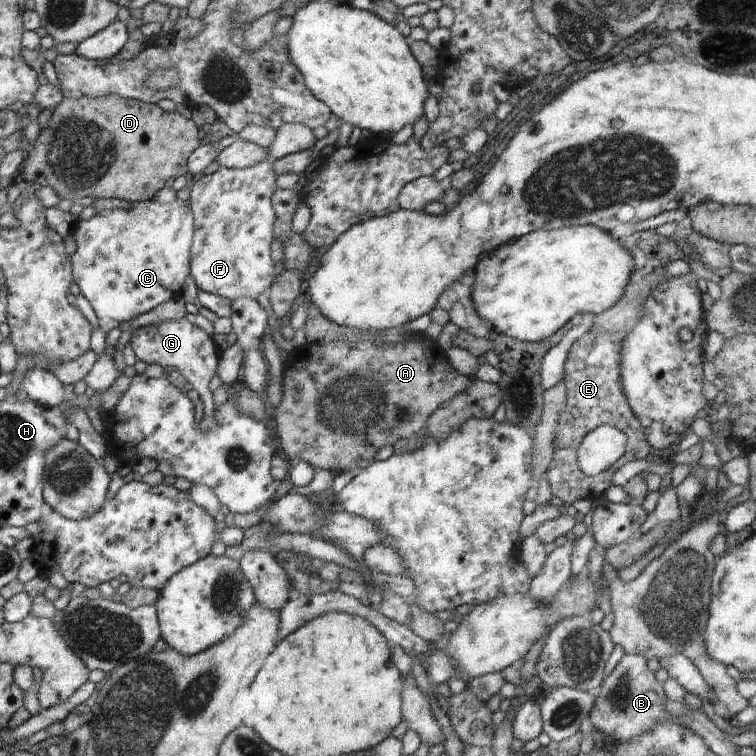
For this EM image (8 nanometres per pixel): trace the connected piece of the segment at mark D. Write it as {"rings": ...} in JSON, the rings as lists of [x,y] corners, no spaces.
{"rings":[[[117,94],[104,95],[103,97],[80,97],[71,99],[63,97],[62,102],[54,109],[52,116],[48,122],[47,127],[39,134],[36,144],[28,146],[26,150],[26,159],[18,174],[18,181],[21,184],[34,184],[43,186],[50,186],[53,188],[62,199],[75,199],[76,197],[90,196],[90,198],[120,198],[120,200],[127,200],[133,203],[134,201],[145,201],[154,199],[156,193],[161,188],[166,186],[168,180],[175,180],[182,174],[187,172],[187,160],[193,150],[196,150],[201,144],[198,138],[197,124],[192,119],[187,119],[177,112],[164,111],[157,104],[145,103],[136,99],[127,99]]]}

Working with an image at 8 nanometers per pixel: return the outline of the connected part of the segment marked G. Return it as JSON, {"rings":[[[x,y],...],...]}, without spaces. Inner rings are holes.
{"rings":[[[184,318],[179,321],[164,321],[138,327],[134,330],[128,345],[134,350],[138,360],[142,360],[146,364],[158,364],[162,368],[172,366],[184,375],[184,378],[192,384],[193,389],[198,392],[203,401],[204,413],[200,422],[200,431],[203,435],[208,434],[213,426],[215,414],[212,391],[208,388],[208,384],[216,376],[216,369],[221,357],[221,350],[214,344],[212,337]]]}

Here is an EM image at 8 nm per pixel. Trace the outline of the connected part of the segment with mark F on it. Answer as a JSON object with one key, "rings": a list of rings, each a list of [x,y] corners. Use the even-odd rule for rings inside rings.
{"rings":[[[267,159],[266,161],[256,163],[246,169],[229,169],[221,167],[220,170],[217,170],[211,175],[202,175],[202,177],[199,180],[196,180],[195,184],[190,187],[190,197],[187,201],[191,206],[195,220],[190,266],[192,278],[194,278],[198,289],[202,289],[203,291],[213,295],[229,298],[231,302],[240,297],[250,297],[256,299],[259,294],[262,294],[262,292],[268,292],[270,285],[274,282],[274,277],[277,275],[277,272],[274,270],[274,264],[272,263],[272,256],[270,256],[270,244],[272,244],[273,241],[273,224],[275,221],[271,198],[277,189],[275,185],[276,178],[277,176],[271,167],[271,160]]]}

